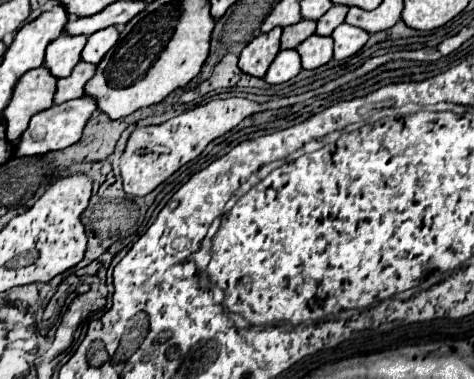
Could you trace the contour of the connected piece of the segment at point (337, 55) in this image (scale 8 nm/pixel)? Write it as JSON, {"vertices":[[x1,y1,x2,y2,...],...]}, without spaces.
{"vertices":[[346,22,340,24,334,32,332,32,332,40,334,40,334,60,342,62,350,56,354,56,366,42,368,42,368,34,362,32,360,28,350,28]]}

